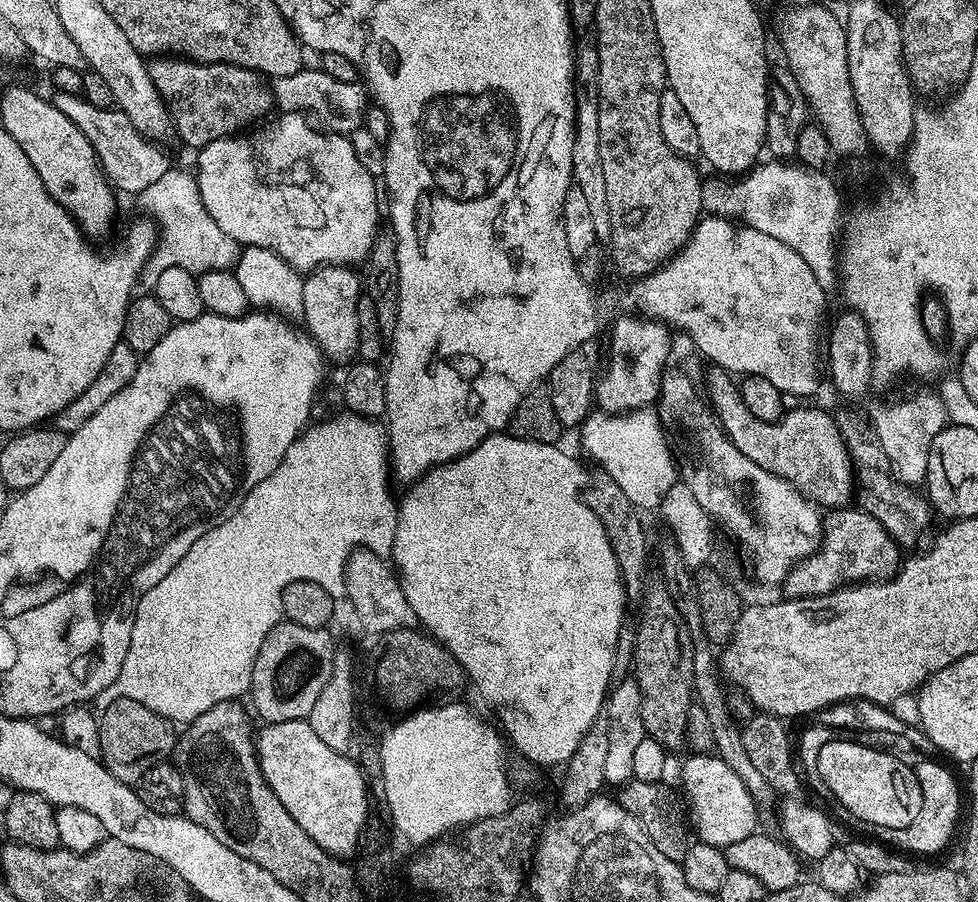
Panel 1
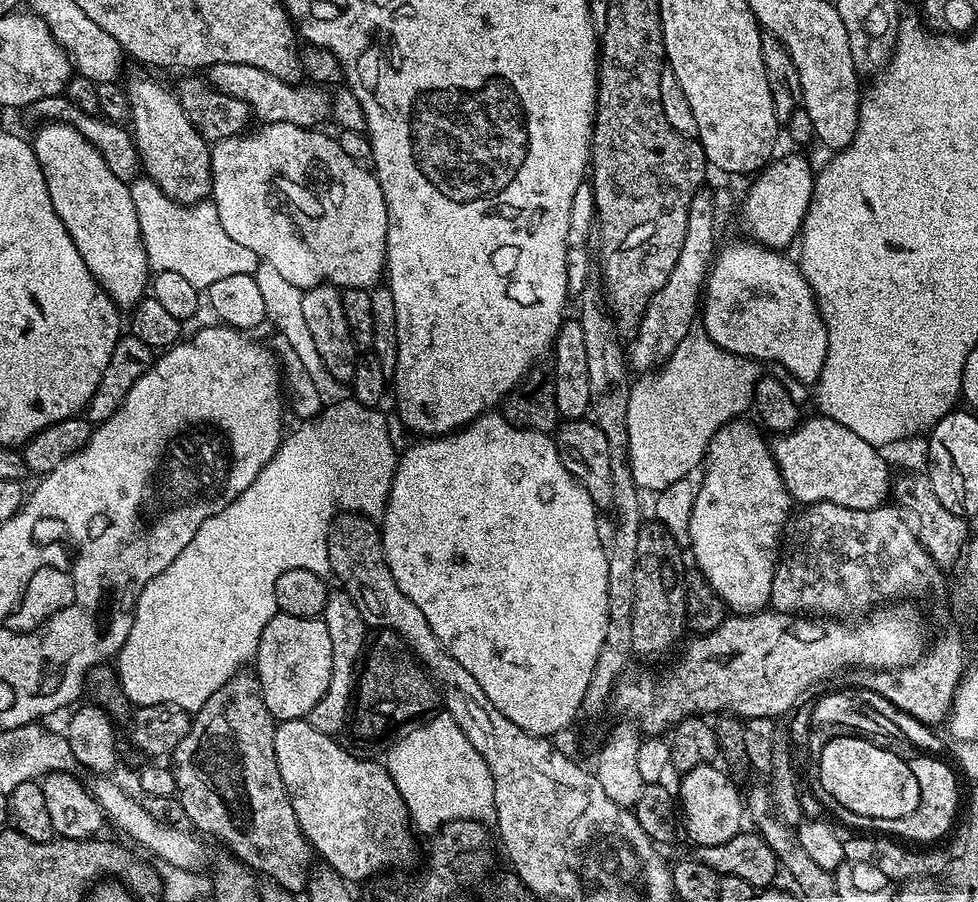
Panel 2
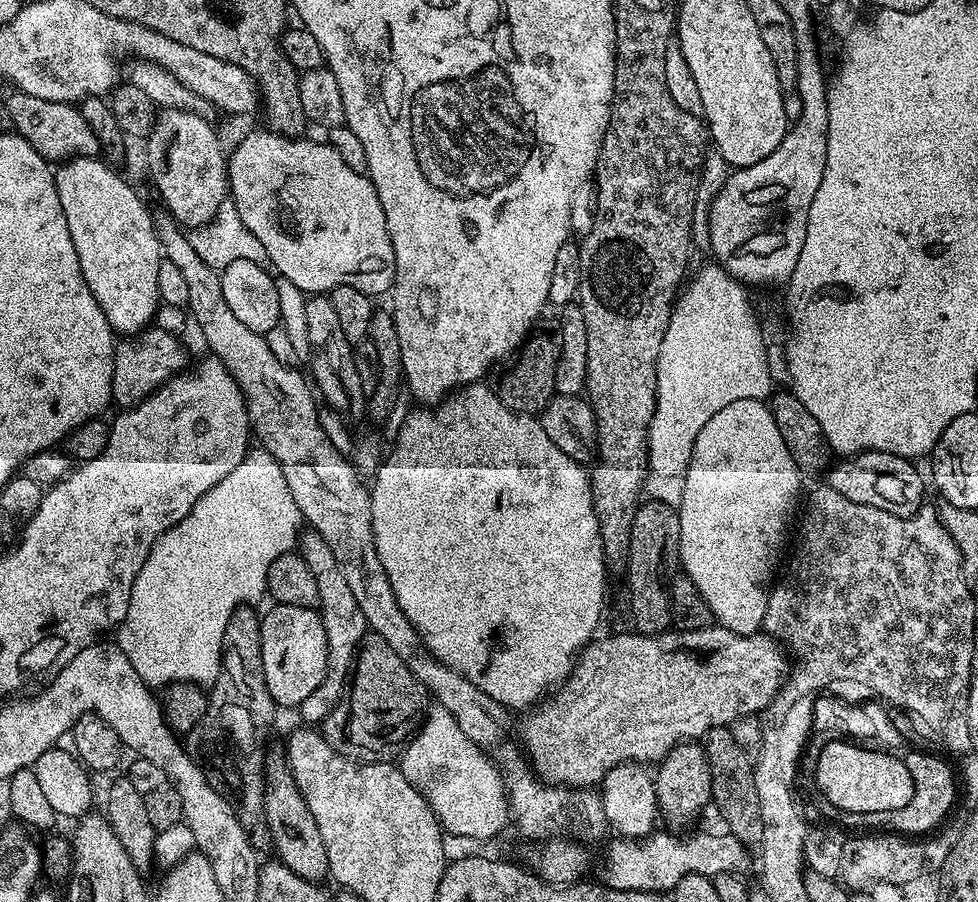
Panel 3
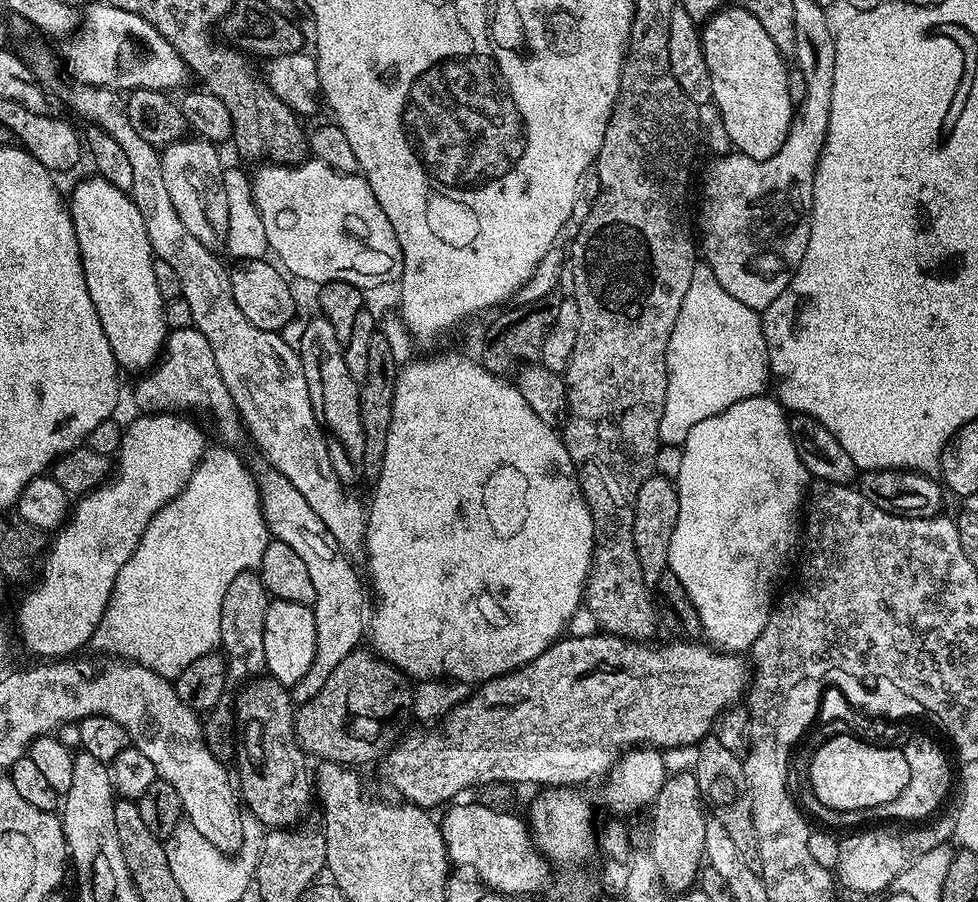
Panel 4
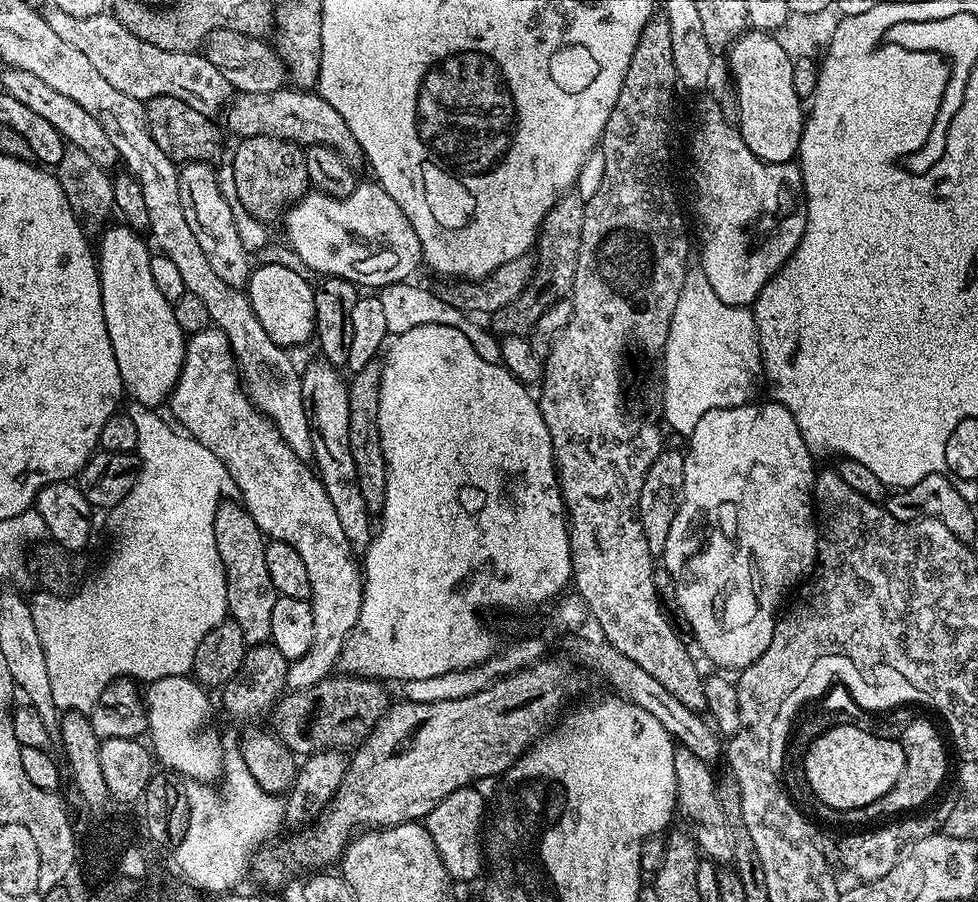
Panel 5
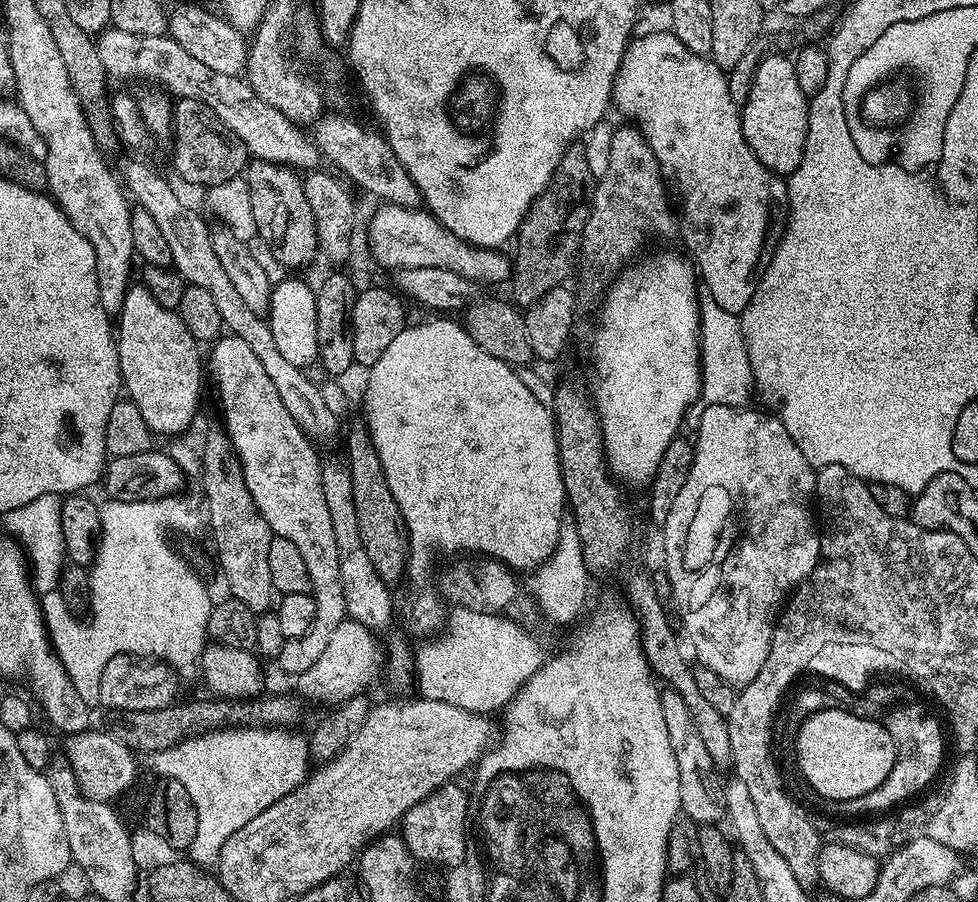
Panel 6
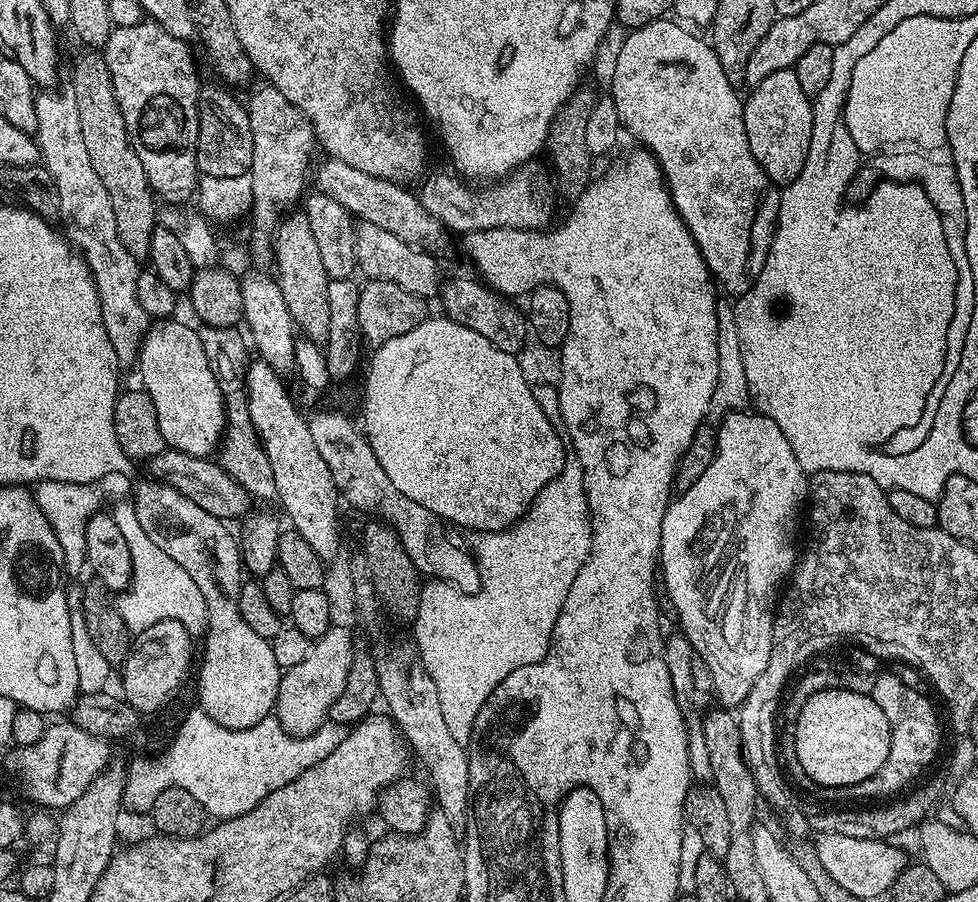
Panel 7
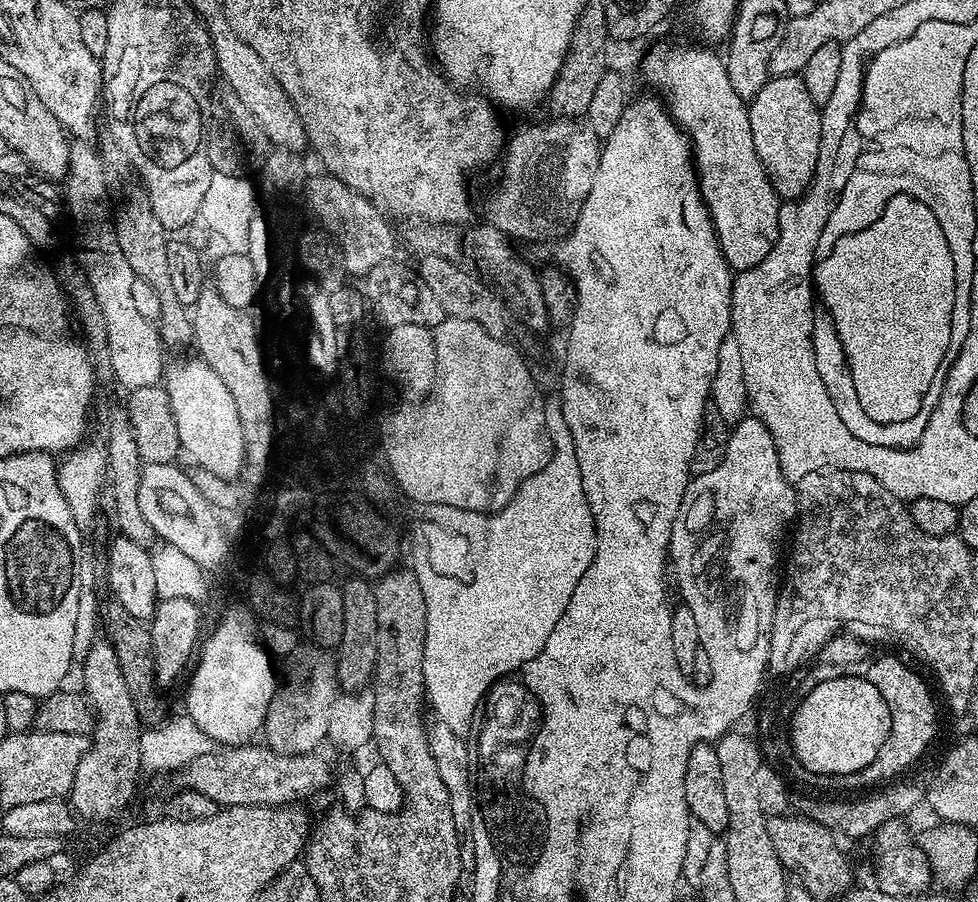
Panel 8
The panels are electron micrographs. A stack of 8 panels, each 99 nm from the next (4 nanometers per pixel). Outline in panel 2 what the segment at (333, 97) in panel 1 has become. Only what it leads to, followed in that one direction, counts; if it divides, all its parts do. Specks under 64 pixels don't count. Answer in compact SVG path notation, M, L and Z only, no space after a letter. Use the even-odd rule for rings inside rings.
M221 60L211 65L212 69L206 72L206 79L209 84L213 84L218 90L222 90L222 94L230 94L232 98L242 98L242 102L246 102L249 113L253 117L257 116L257 121L273 124L274 122L290 122L299 128L316 128L325 119L326 121L332 115L332 96L327 87L314 84L311 82L301 82L291 84L290 82L282 82L282 78L274 78L274 74L266 74L266 70L258 70L258 66L250 66L242 62L230 62L229 60Z

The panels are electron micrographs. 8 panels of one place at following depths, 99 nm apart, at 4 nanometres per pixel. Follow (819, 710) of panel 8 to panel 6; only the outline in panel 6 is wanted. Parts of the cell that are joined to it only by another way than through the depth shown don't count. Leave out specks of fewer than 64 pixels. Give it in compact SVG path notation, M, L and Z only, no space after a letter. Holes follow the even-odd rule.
M827 707L806 717L794 735L794 764L805 783L827 800L859 798L882 786L896 763L894 738L879 719L856 717L847 707Z

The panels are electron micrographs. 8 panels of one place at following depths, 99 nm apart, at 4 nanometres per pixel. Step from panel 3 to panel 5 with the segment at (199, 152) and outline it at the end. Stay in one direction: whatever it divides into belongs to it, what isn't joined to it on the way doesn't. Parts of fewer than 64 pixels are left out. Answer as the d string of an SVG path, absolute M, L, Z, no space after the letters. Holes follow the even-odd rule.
M193 160L179 169L182 214L186 214L190 231L194 233L194 238L198 238L198 246L202 246L202 254L206 254L206 262L210 262L214 274L218 274L218 278L222 278L226 286L243 289L248 283L250 273L250 252L238 236L238 216L236 212L232 213L233 201L224 197L212 167L211 163L203 160Z

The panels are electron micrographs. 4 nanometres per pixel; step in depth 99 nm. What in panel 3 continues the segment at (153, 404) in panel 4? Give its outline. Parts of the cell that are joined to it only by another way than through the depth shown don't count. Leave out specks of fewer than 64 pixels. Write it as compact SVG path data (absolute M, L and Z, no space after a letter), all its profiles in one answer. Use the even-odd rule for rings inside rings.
M149 326L139 334L121 339L114 354L112 404L135 406L140 401L147 400L157 388L163 388L172 377L185 371L189 367L188 352L179 344L180 342L177 337L155 326Z

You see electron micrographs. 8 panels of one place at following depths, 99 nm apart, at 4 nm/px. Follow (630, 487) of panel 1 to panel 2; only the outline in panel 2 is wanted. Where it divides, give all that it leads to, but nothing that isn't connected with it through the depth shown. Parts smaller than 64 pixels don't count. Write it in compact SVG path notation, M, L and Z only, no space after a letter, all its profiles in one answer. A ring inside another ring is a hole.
M691 334L671 353L662 367L655 373L657 374L653 380L644 380L641 384L633 383L628 393L628 409L626 410L626 418L624 425L628 431L629 440L629 466L633 472L634 482L636 487L643 490L645 493L651 494L662 493L668 486L678 482L679 479L686 479L693 475L703 465L708 451L708 443L714 438L714 434L723 428L725 424L732 423L733 420L743 417L744 411L749 411L752 408L752 395L756 389L756 383L759 382L762 375L761 365L757 361L748 359L747 356L735 356L733 352L728 352L724 348L718 347L707 334Z

